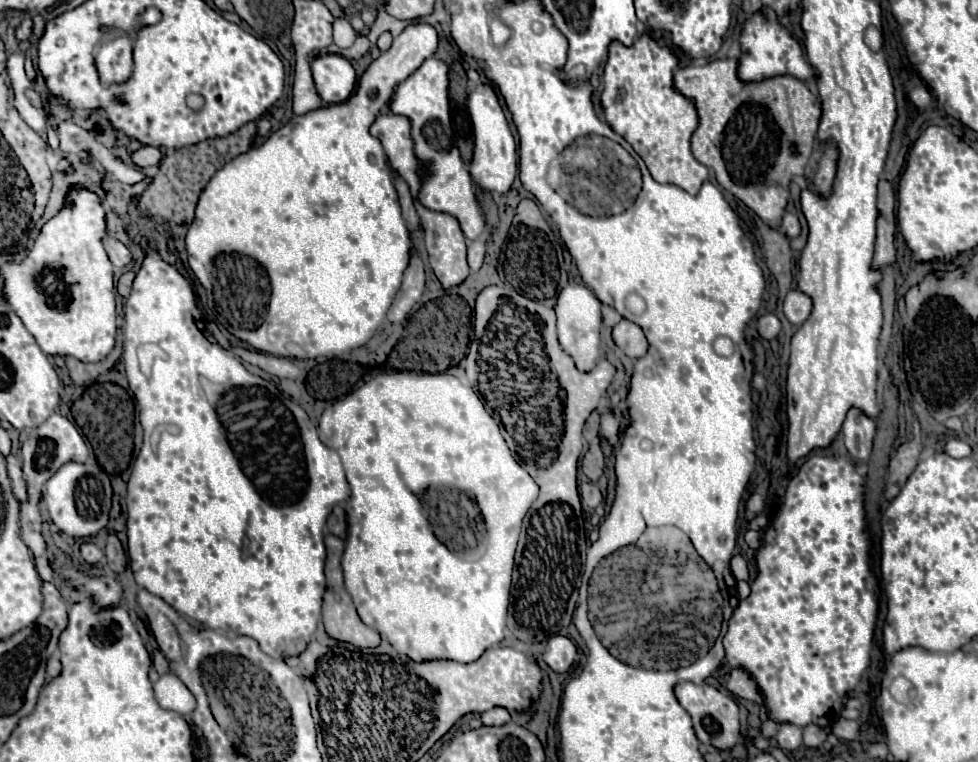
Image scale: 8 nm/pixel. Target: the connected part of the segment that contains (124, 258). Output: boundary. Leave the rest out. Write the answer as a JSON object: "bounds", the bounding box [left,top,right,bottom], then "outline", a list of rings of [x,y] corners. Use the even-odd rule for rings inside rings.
{"bounds":[102,236,132,268],"outline":[[[104,236],[102,242],[104,242],[104,248],[106,248],[106,252],[108,252],[110,262],[112,262],[116,268],[124,268],[124,266],[132,260],[130,250],[128,250],[120,240],[110,238],[110,236]]]}

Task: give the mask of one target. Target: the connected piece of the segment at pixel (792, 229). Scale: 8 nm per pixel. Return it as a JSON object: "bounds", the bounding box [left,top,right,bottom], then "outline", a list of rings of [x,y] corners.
{"bounds":[780,212,800,238],"outline":[[[786,212],[784,218],[782,218],[782,226],[780,226],[780,232],[788,238],[796,238],[800,234],[800,222],[796,218],[796,214],[790,214]]]}

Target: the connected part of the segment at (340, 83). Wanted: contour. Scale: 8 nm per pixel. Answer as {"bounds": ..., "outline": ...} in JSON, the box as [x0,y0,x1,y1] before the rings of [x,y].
{"bounds":[312,54,356,104],"outline":[[[338,54],[314,58],[312,76],[324,104],[344,102],[356,88],[356,72],[352,64]]]}

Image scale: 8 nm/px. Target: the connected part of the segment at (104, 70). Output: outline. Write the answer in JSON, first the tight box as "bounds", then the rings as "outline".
{"bounds":[96,36,132,84],"outline":[[[118,36],[110,38],[102,44],[102,48],[96,52],[96,68],[100,72],[100,80],[104,84],[124,82],[132,74],[132,36]]]}

